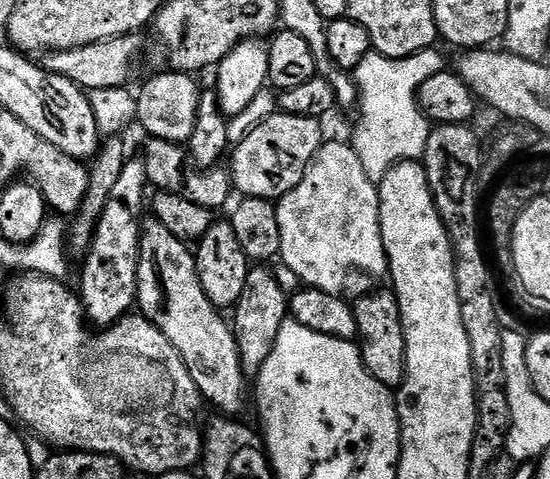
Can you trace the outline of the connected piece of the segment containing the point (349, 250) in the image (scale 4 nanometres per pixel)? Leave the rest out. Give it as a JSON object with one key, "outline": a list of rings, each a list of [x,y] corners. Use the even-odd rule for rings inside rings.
{"outline":[[[328,139],[319,147],[305,178],[275,204],[281,226],[279,256],[308,288],[338,296],[350,272],[388,275],[387,251],[383,249],[379,221],[379,189],[361,167],[350,143]]]}

